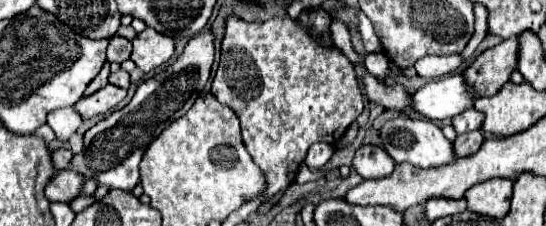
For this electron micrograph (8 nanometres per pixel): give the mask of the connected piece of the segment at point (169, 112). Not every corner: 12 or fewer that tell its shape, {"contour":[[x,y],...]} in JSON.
{"contour":[[212,28],[84,134],[72,168],[132,192],[210,78]]}

